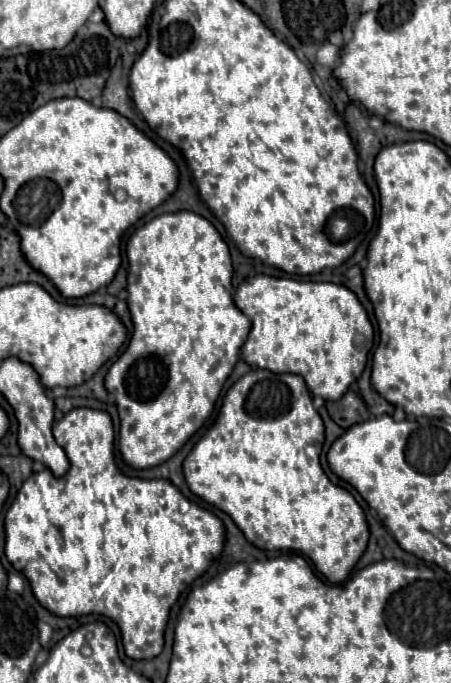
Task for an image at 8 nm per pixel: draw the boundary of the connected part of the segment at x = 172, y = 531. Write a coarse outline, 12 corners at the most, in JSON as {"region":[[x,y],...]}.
{"region":[[107,411],[53,435],[5,555],[55,615],[153,659],[225,545],[167,479],[127,477]]}

